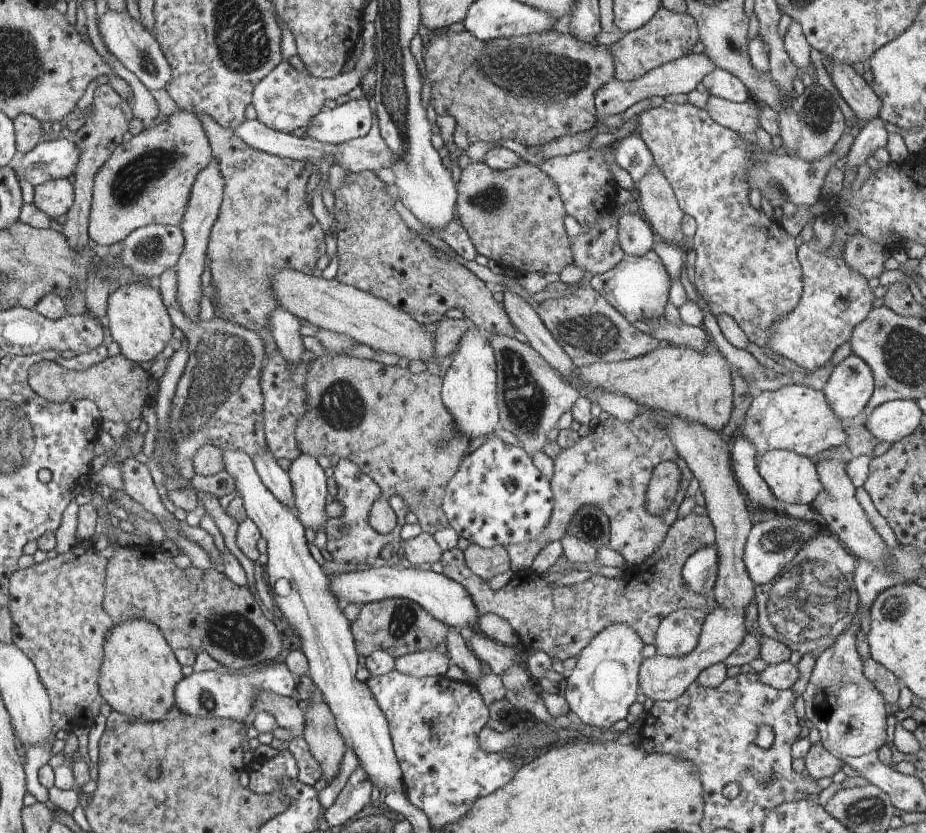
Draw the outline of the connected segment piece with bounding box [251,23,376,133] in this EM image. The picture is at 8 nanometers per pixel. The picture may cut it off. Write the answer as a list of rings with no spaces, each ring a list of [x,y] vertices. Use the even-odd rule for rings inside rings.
[[[373,23],[364,26],[364,47],[360,60],[352,72],[340,74],[333,78],[320,78],[312,74],[300,74],[289,62],[283,62],[256,86],[252,94],[252,105],[258,114],[257,120],[273,130],[290,133],[297,128],[304,128],[312,118],[316,117],[328,100],[342,102],[348,93],[361,84],[363,75],[374,67],[376,56],[375,25]]]

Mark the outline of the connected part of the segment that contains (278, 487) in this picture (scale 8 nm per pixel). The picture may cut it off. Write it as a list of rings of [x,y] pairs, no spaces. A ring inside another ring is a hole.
[[[264,450],[262,454],[254,454],[255,469],[262,477],[263,483],[288,508],[295,512],[294,493],[292,492],[291,476],[278,464],[278,458],[270,450]]]

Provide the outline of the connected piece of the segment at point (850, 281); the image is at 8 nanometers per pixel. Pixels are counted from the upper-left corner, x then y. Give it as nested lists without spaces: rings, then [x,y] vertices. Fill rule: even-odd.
[[[826,213],[816,217],[814,224],[814,236],[816,238],[810,240],[810,242],[804,242],[797,249],[797,258],[802,268],[802,296],[800,296],[800,301],[790,314],[786,314],[784,318],[776,320],[770,326],[770,338],[768,338],[766,346],[775,354],[810,371],[824,367],[832,359],[834,352],[839,350],[844,342],[850,341],[852,332],[860,322],[866,320],[868,314],[873,310],[876,300],[872,288],[868,285],[869,280],[862,274],[858,274],[856,270],[848,268],[842,255],[830,258],[830,256],[824,254],[824,248],[828,248],[828,245],[834,240],[834,232],[836,232],[836,226],[832,222],[832,217],[829,217]]]

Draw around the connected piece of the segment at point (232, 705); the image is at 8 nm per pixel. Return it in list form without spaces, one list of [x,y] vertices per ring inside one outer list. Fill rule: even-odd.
[[[266,663],[263,669],[249,674],[229,674],[226,672],[194,672],[186,676],[176,686],[176,706],[183,714],[204,718],[226,718],[242,723],[255,709],[256,694],[270,692],[290,698],[297,688],[292,672],[285,663]]]

